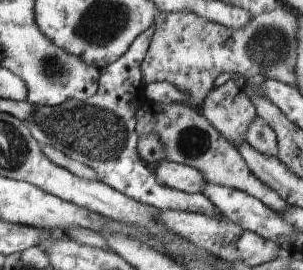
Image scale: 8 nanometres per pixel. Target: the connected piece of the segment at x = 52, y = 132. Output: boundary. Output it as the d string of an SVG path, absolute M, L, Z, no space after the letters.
M151 25L151 29L133 40L119 59L99 69L97 93L93 97L83 101L67 99L65 103L56 106L34 105L33 113L24 122L25 127L40 146L55 147L67 157L89 166L97 173L100 182L135 201L158 210L181 210L221 219L222 214L205 194L183 193L160 184L153 170L146 165L137 151L136 104L142 103L146 97L140 65L147 55L154 31L155 27Z

